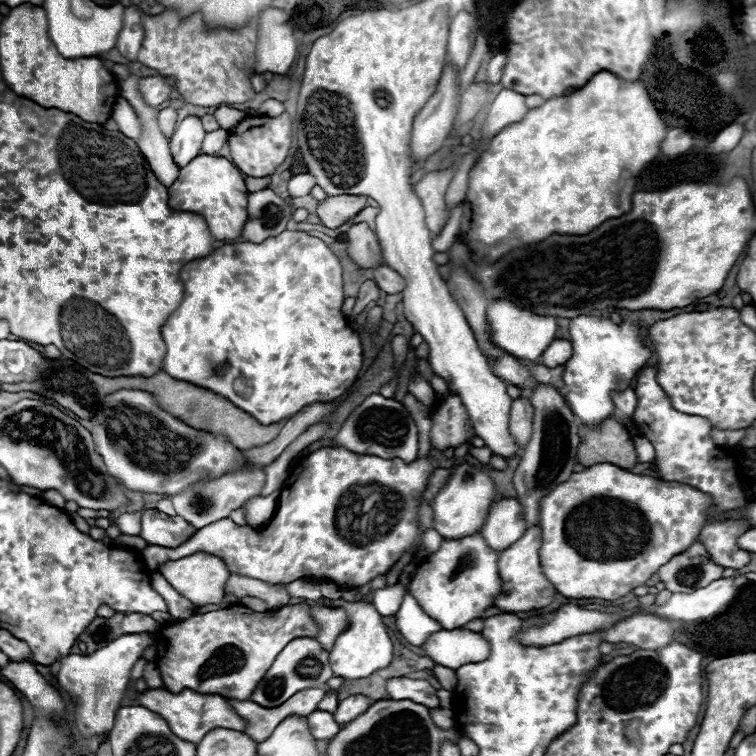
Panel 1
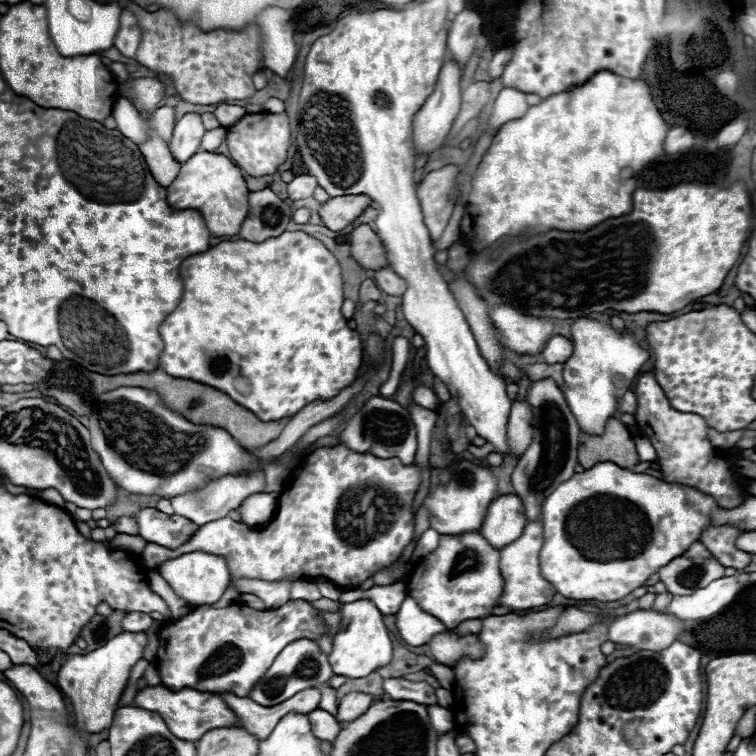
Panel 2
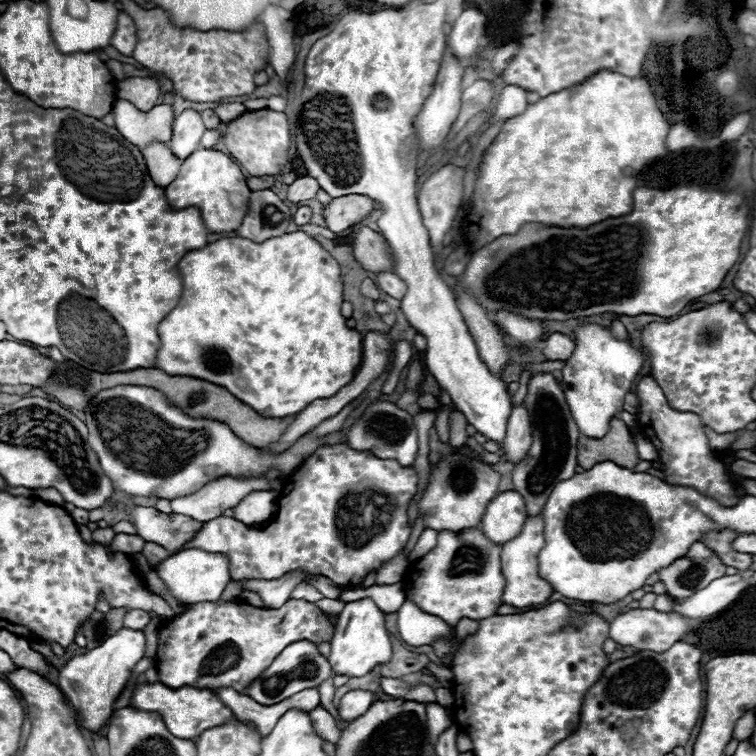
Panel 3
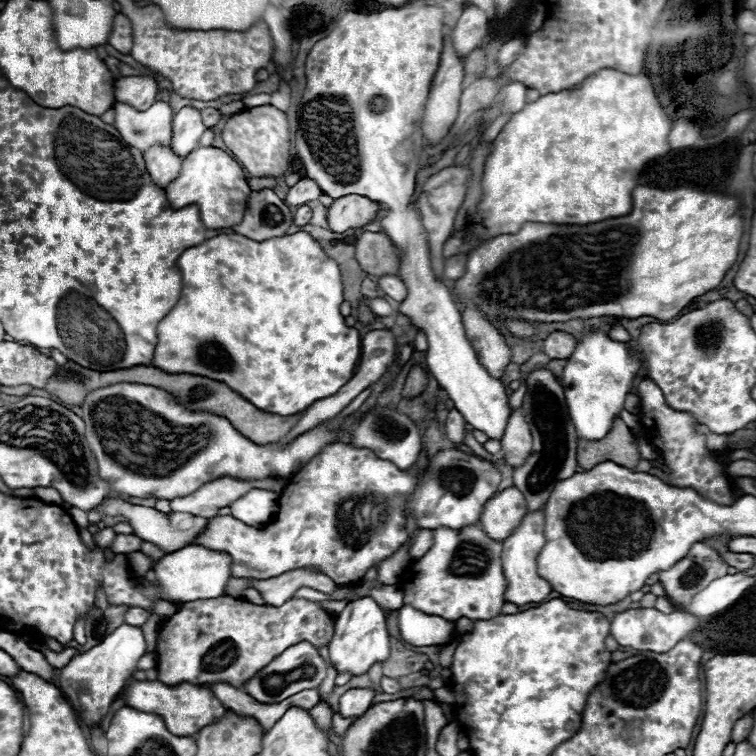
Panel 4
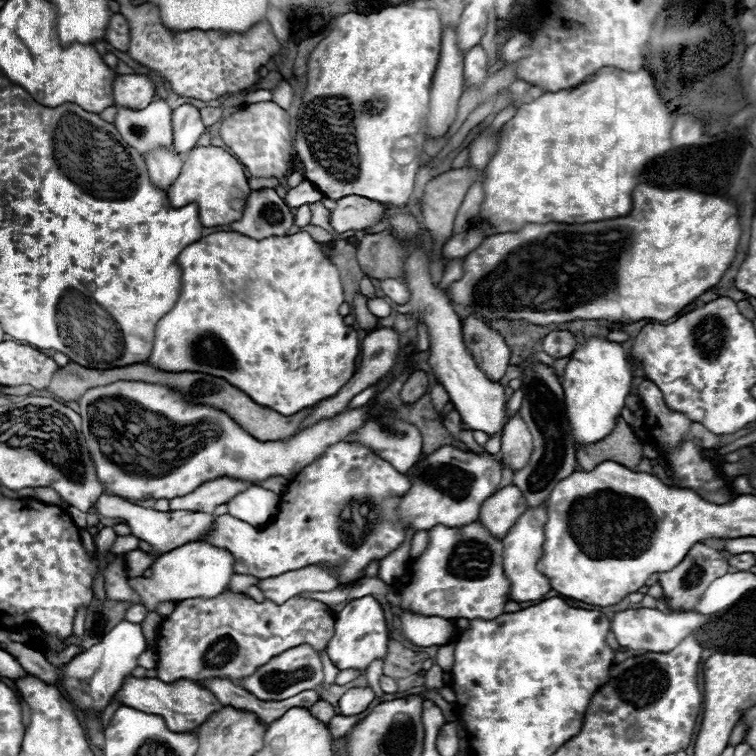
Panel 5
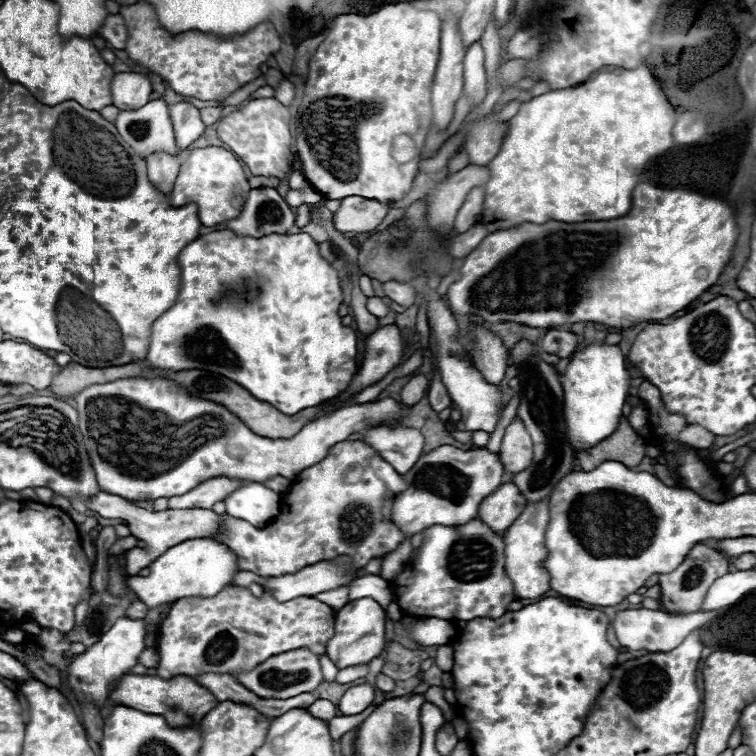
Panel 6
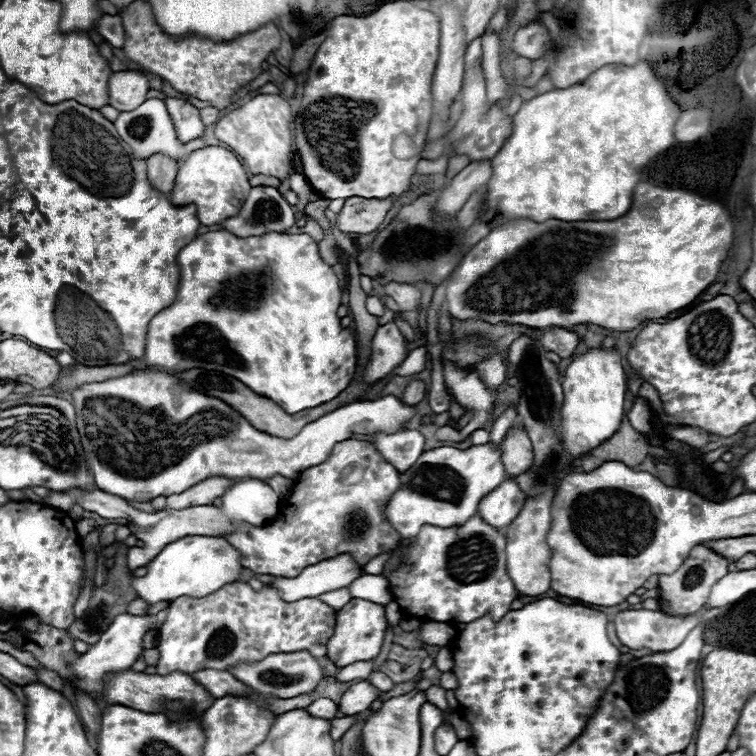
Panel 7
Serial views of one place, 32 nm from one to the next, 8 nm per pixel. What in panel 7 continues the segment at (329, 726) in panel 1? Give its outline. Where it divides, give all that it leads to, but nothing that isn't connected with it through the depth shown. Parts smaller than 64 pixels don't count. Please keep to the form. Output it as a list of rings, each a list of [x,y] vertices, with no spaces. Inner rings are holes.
[[[318,698],[306,708],[306,712],[316,716],[316,718],[332,720],[336,716],[336,712],[338,712],[338,704],[334,700],[330,700],[330,698]]]

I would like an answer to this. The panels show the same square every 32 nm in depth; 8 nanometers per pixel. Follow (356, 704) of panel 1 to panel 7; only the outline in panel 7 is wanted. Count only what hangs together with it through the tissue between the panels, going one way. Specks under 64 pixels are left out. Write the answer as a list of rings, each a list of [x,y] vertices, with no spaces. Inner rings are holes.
[[[358,682],[358,684],[352,684],[352,686],[344,692],[344,696],[342,696],[338,708],[340,708],[346,716],[352,716],[352,714],[358,714],[358,712],[368,710],[378,696],[380,696],[380,690],[378,690],[378,688],[374,688],[374,686],[368,684],[368,682]]]

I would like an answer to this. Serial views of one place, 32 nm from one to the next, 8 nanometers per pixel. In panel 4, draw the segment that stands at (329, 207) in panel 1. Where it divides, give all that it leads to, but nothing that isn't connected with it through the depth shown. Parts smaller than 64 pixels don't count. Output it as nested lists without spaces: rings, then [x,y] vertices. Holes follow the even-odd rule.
[[[342,196],[328,208],[328,226],[332,232],[346,232],[350,228],[362,228],[376,218],[380,212],[378,202],[366,196]]]

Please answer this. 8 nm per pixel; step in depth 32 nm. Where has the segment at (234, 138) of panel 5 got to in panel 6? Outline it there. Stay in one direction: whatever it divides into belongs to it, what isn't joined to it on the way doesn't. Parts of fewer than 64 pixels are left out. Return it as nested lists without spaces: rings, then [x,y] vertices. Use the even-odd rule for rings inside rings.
[[[256,98],[256,100],[246,100],[242,104],[242,110],[232,112],[230,116],[220,120],[220,128],[216,128],[218,138],[230,146],[230,150],[244,162],[244,166],[254,174],[254,176],[276,176],[276,178],[286,178],[290,170],[290,158],[292,158],[292,134],[290,134],[290,110],[280,104],[276,98]]]

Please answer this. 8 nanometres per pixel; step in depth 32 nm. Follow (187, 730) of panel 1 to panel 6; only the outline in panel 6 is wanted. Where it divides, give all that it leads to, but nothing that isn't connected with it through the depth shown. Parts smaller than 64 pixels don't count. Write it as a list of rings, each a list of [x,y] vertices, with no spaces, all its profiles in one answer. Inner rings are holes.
[[[132,672],[120,676],[116,688],[108,696],[108,702],[130,706],[148,714],[162,714],[168,720],[168,724],[174,728],[198,724],[216,706],[216,698],[206,688],[196,684],[190,676],[180,674],[164,680],[160,676],[146,676],[146,674],[132,674]]]

